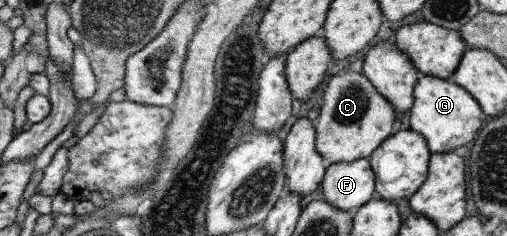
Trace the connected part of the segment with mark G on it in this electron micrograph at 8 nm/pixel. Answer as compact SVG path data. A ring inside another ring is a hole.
M421 74L413 88L413 103L409 108L408 129L424 138L427 149L436 152L455 151L473 140L476 132L485 123L485 114L475 98L449 79Z

